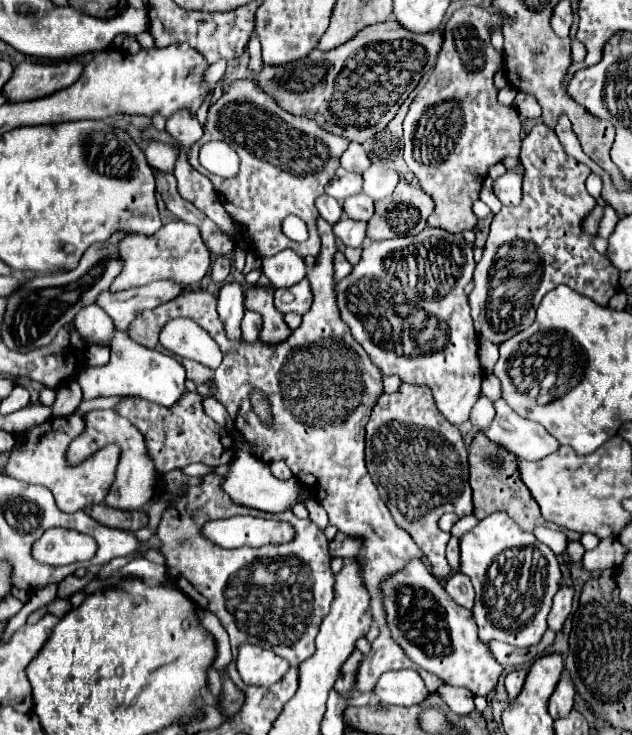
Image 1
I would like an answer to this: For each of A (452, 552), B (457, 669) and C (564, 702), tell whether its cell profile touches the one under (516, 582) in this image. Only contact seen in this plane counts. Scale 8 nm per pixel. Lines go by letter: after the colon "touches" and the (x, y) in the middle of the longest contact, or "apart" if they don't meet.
A: touches (459, 554)
B: touches (476, 628)
C: apart

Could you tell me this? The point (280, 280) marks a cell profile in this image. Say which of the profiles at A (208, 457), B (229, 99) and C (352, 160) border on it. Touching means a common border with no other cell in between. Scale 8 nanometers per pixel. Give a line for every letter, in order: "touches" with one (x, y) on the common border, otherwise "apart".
A: apart
B: touches (283, 250)
C: apart

